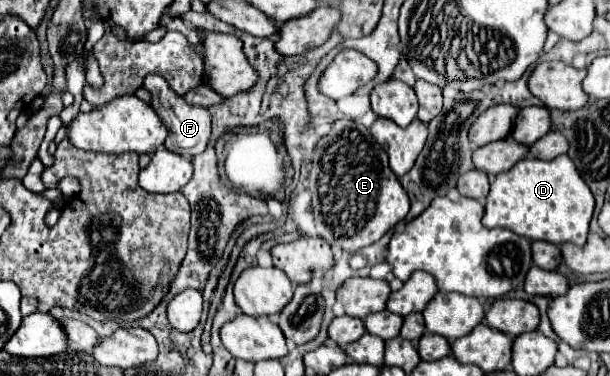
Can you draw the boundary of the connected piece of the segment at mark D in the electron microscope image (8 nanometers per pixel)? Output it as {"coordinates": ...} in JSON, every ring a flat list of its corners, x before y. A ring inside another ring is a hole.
{"coordinates":[[559,155,553,161,521,159,509,171,493,177,483,225,489,229,505,227,531,241,583,245,587,241,593,207,593,193,587,183,583,183,583,177,567,155]]}

